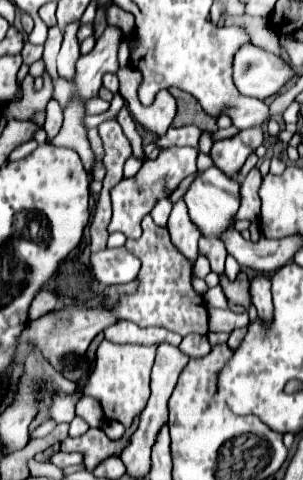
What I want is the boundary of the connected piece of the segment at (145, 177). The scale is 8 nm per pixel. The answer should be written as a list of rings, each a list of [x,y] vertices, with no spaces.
[[[182,146],[182,148],[162,148],[158,158],[156,160],[144,160],[142,168],[138,170],[136,176],[132,178],[122,178],[112,190],[110,190],[110,196],[112,196],[112,220],[110,220],[110,226],[108,226],[108,232],[122,232],[126,238],[134,238],[138,240],[142,236],[142,228],[140,228],[140,222],[146,214],[150,214],[150,210],[154,208],[154,204],[160,200],[160,198],[168,198],[176,188],[178,184],[192,176],[196,172],[196,156],[198,156],[198,150],[192,148],[192,146]]]

